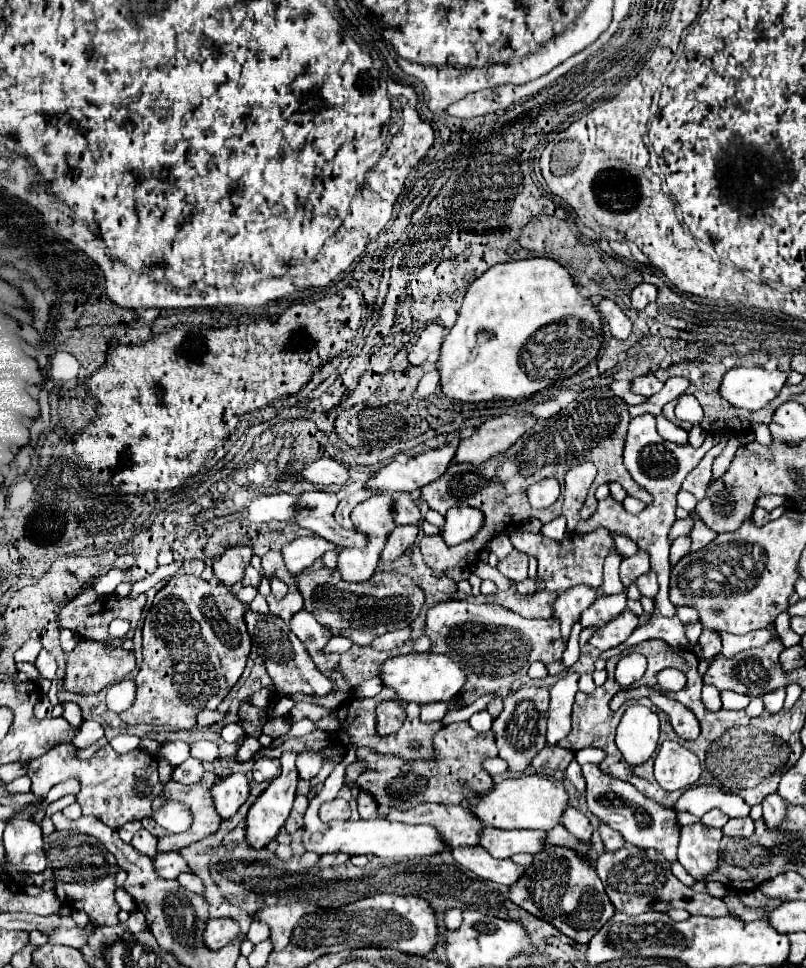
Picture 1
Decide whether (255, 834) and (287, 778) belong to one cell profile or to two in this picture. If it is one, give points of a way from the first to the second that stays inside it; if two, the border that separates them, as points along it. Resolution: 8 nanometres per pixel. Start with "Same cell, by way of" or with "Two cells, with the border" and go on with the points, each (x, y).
Same cell, by way of (264, 827), (269, 802)

